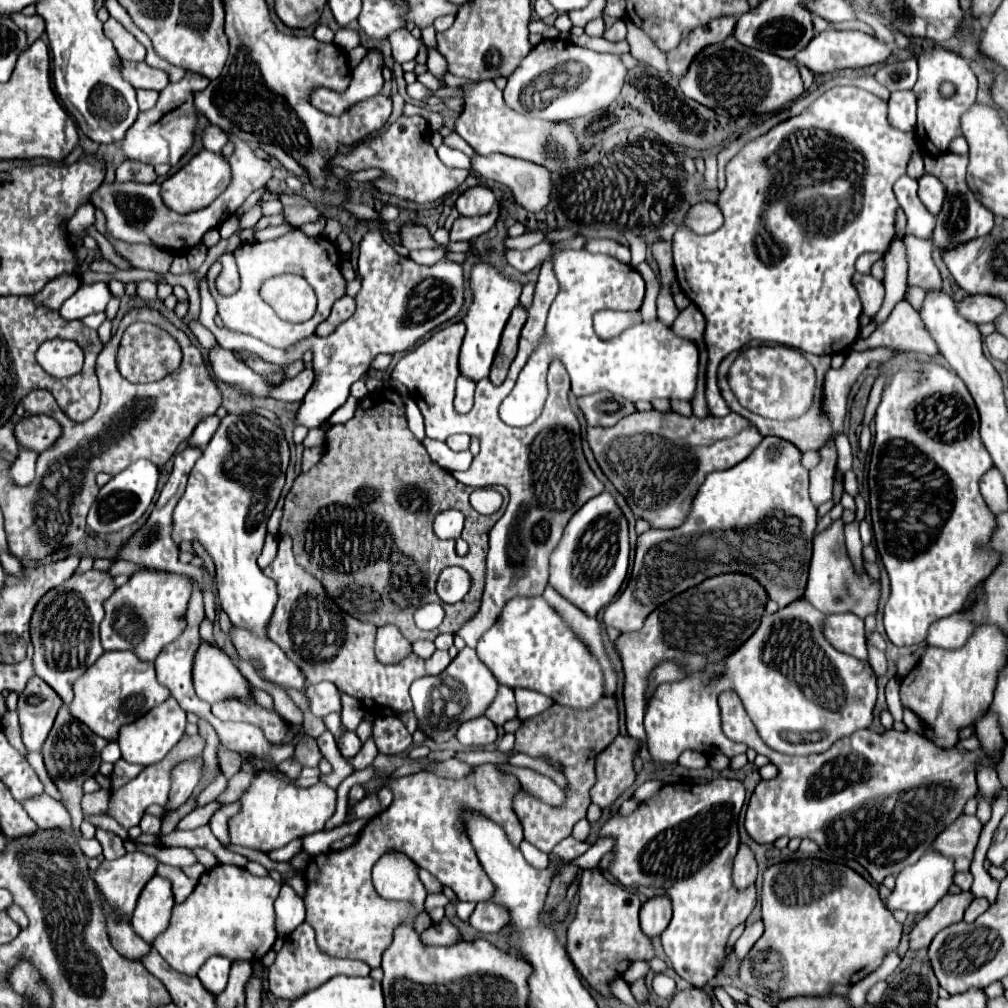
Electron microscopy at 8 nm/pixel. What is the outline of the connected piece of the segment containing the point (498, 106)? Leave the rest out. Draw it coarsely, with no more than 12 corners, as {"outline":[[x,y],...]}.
{"outline":[[492,81],[460,85],[454,131],[478,153],[550,171],[580,163],[568,125],[512,113]]}

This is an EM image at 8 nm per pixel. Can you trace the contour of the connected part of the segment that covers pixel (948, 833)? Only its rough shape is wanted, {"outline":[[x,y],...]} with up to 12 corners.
{"outline":[[960,815],[930,849],[968,871],[982,823]]}

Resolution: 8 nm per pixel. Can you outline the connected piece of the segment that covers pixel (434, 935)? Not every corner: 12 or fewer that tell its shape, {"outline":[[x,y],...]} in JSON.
{"outline":[[450,921],[430,925],[422,933],[426,943],[454,945],[462,935]]}

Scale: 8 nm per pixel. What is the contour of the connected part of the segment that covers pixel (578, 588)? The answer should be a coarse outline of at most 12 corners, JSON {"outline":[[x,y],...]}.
{"outline":[[604,491],[568,523],[550,585],[584,613],[628,573],[628,521]]}

